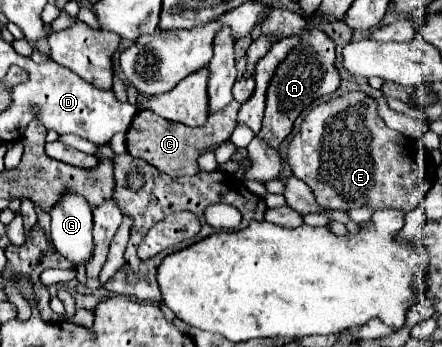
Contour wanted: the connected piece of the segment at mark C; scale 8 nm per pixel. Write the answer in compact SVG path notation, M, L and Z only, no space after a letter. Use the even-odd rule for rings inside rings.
M231 102L231 106L215 112L209 116L207 124L201 128L189 128L179 122L165 120L151 110L141 110L135 114L129 130L127 130L127 152L135 158L143 158L145 162L153 164L157 170L167 172L169 176L195 176L199 174L197 158L201 156L203 148L211 148L229 140L231 132L237 126L239 102Z

